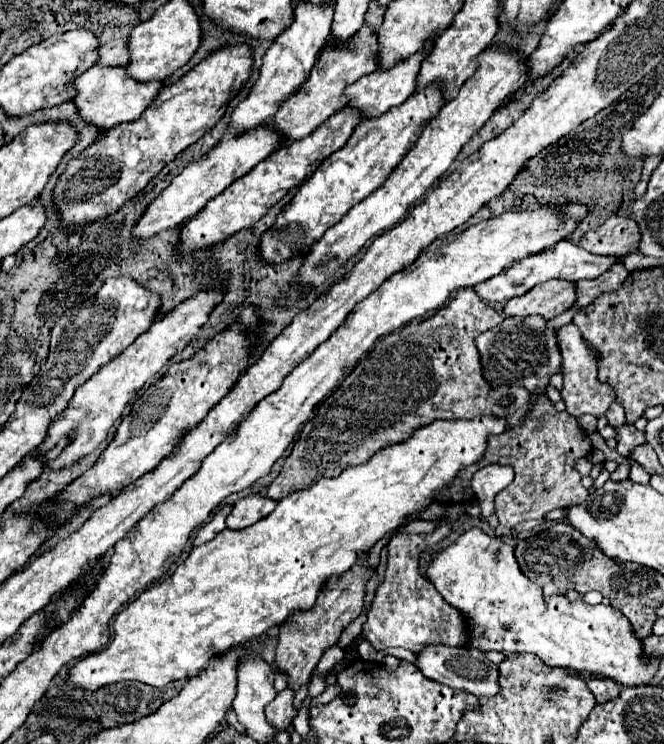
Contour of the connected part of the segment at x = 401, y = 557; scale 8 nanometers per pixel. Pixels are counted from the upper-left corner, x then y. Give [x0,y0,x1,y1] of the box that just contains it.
[362,515,468,653]

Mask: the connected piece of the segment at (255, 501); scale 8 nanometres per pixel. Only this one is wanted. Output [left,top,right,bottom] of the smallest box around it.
[226,493,276,529]

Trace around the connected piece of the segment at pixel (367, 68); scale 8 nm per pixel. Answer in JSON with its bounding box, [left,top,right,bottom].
[270,25,378,141]

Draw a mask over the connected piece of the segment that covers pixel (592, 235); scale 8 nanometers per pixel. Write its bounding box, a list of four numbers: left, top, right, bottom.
[580,217,640,257]

